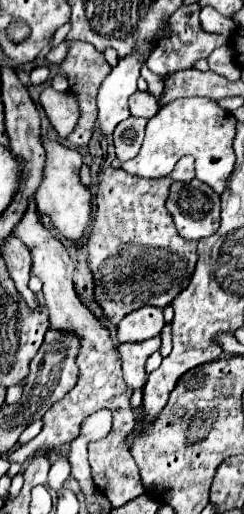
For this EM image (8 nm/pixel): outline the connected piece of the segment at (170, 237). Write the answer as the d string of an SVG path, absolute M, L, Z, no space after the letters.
M183 156L165 178L139 178L121 168L107 168L97 192L97 216L89 234L89 266L95 278L95 298L113 324L141 306L167 306L187 288L197 264L197 242L177 234L165 210L173 180L193 180L193 158Z

